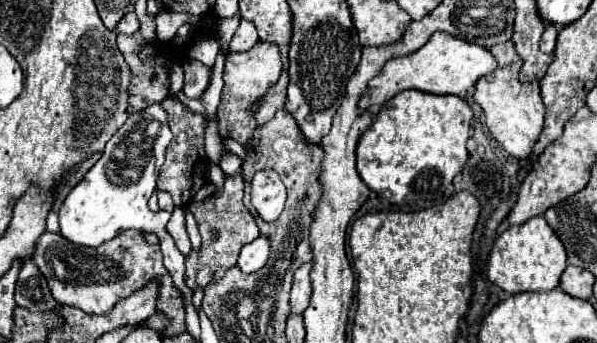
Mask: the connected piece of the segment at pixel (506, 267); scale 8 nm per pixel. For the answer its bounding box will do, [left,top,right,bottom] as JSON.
[487,216,567,294]

